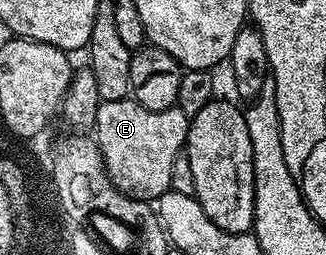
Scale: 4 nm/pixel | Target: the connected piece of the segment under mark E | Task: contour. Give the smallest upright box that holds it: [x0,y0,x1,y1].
[94,99,189,202]

